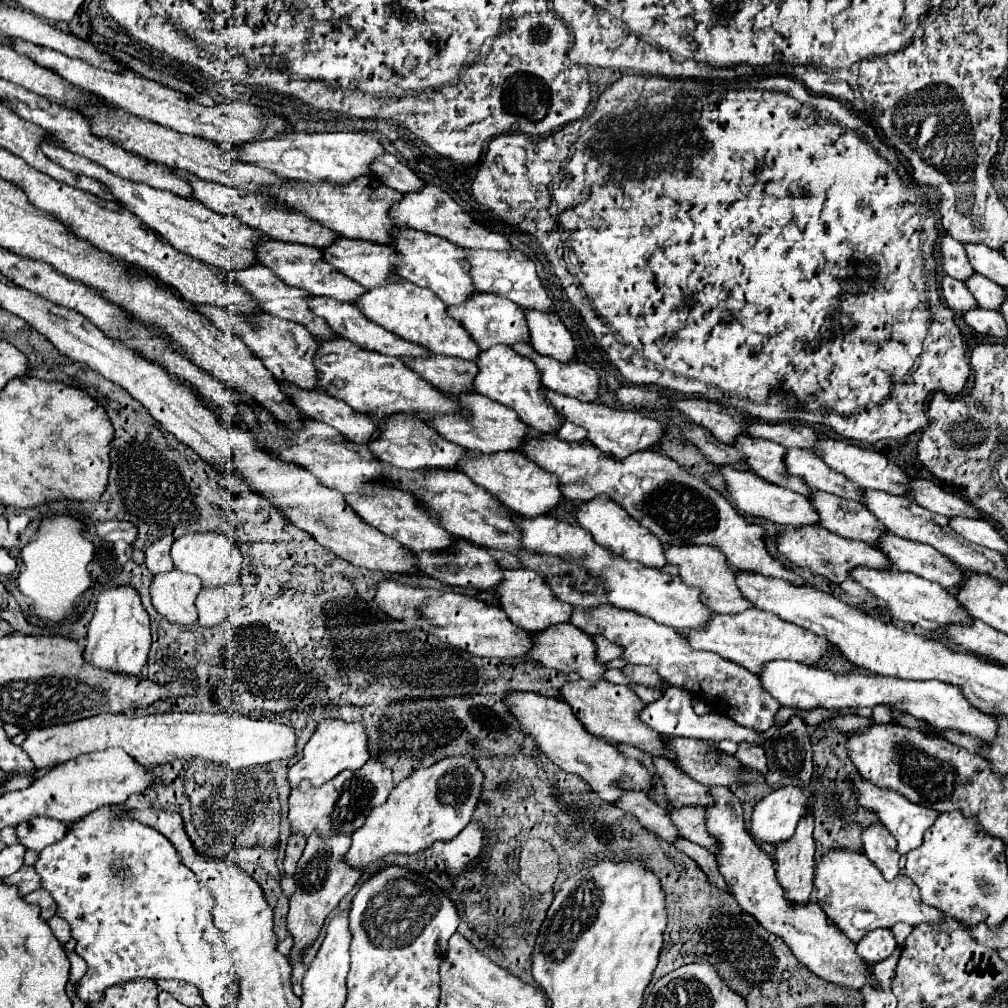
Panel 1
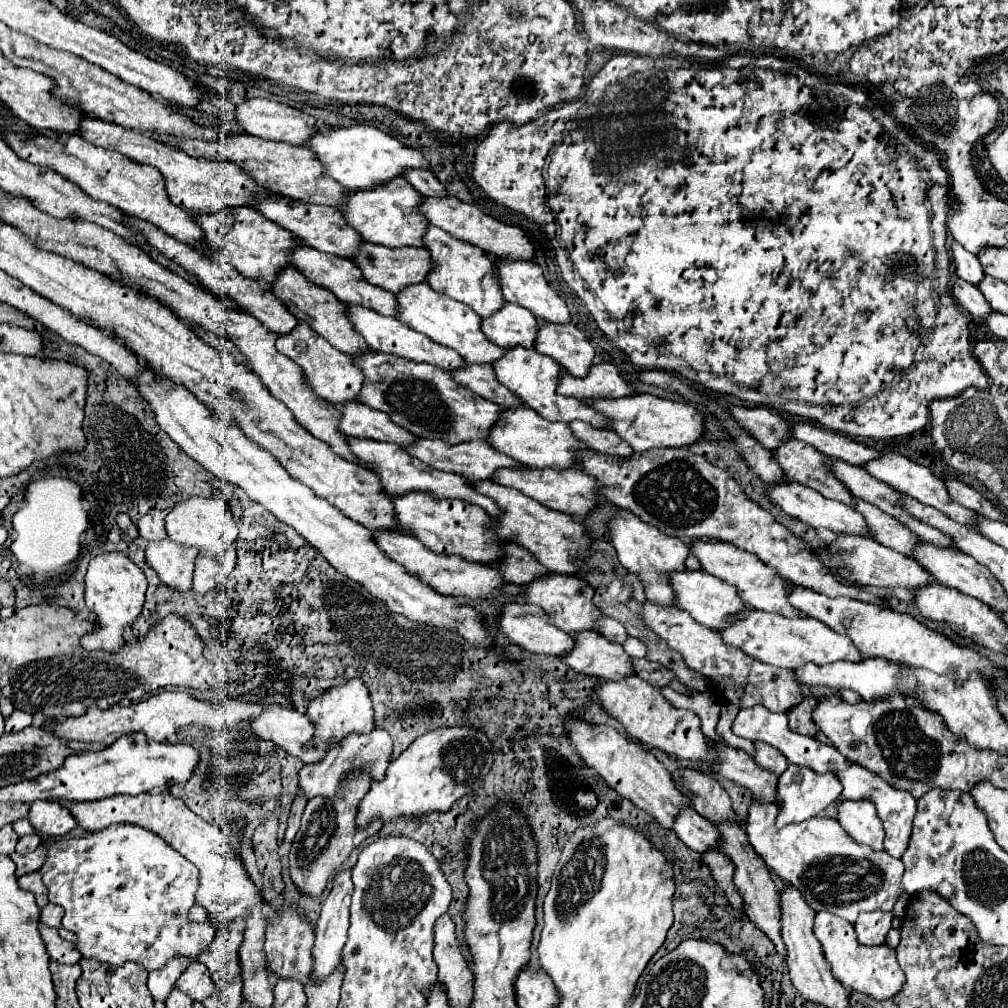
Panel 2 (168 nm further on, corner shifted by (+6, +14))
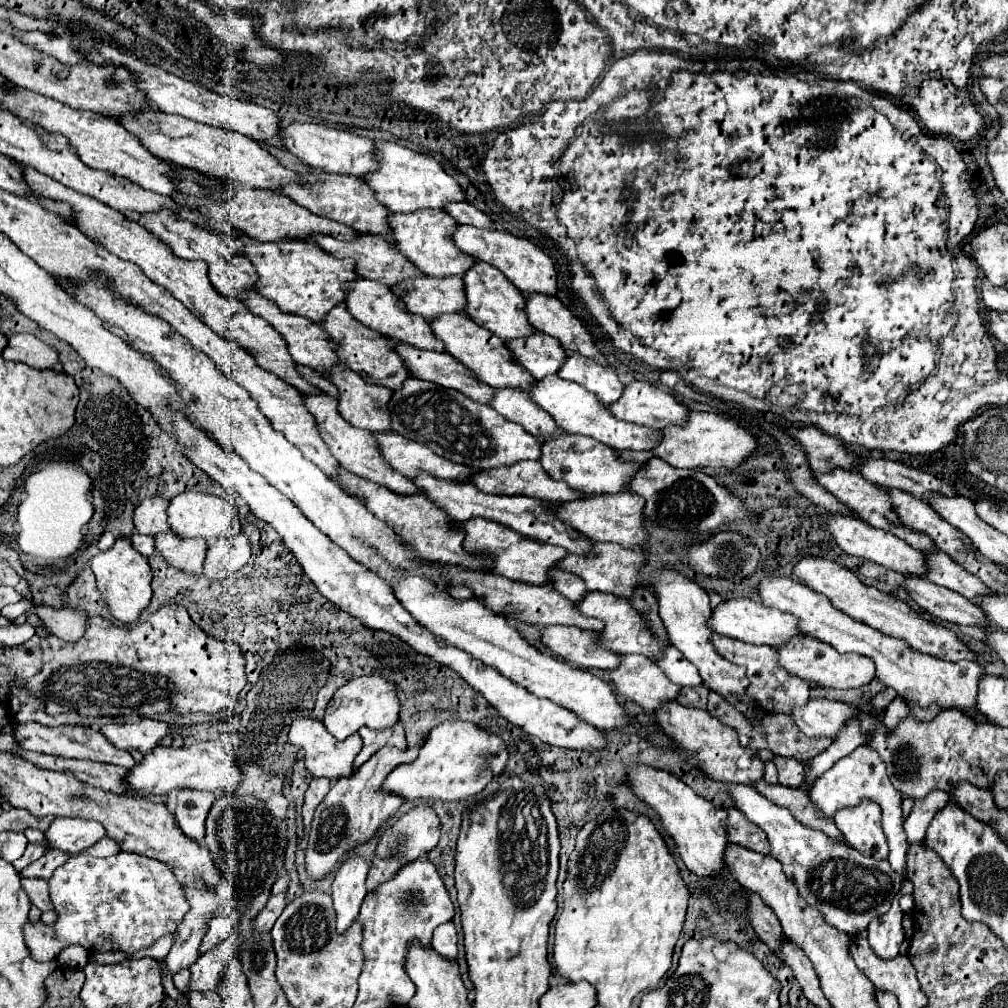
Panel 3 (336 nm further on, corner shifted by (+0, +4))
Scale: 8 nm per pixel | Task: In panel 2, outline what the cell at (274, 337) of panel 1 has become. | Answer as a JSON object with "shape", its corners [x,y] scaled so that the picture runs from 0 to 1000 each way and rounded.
{"shape":[[[296,319],[292,327],[276,333],[274,347],[282,353],[288,353],[290,359],[294,359],[300,365],[304,381],[321,397],[325,399],[351,399],[353,397],[359,385],[359,377],[361,377],[359,369],[349,361],[349,355],[345,351],[331,347],[331,343],[323,339],[323,335],[319,335],[308,325],[308,321]]]}

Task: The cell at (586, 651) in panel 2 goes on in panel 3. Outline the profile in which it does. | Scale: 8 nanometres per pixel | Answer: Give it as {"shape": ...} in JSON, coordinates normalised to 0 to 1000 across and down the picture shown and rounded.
{"shape":[[[617,651],[615,663],[605,667],[611,685],[635,698],[643,708],[649,708],[657,698],[667,696],[675,688],[675,681],[667,679],[649,655],[641,651]]]}

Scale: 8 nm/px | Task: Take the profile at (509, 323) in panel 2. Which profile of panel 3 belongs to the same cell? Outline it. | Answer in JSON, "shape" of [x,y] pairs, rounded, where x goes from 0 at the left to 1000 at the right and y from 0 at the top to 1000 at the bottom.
{"shape":[[[532,329],[526,335],[504,337],[502,343],[532,377],[538,377],[544,371],[554,371],[562,357],[562,347],[556,339],[538,329]]]}

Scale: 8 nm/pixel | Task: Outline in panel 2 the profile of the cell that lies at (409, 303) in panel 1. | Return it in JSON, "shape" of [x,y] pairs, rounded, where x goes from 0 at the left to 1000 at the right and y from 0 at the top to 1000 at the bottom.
{"shape":[[[417,280],[411,284],[403,284],[393,292],[393,300],[395,300],[395,308],[393,308],[393,315],[395,319],[403,321],[405,325],[423,331],[427,337],[444,343],[448,347],[452,347],[462,359],[470,359],[470,361],[488,361],[492,359],[500,345],[484,339],[480,335],[480,331],[476,329],[476,313],[470,312],[470,308],[466,308],[466,304],[458,302],[458,300],[450,300],[448,296],[442,296],[440,292],[435,292],[433,288],[429,288],[425,284],[425,280]]]}

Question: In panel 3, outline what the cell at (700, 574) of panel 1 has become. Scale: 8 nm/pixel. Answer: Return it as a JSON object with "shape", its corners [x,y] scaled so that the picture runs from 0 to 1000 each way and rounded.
{"shape":[[[758,573],[752,581],[752,591],[756,599],[764,603],[772,603],[776,607],[788,609],[794,613],[794,623],[804,631],[827,641],[831,647],[851,647],[861,651],[869,657],[869,671],[881,681],[891,685],[897,696],[911,698],[921,702],[923,698],[937,702],[950,702],[950,704],[966,704],[968,688],[970,688],[970,673],[974,663],[968,657],[952,655],[952,657],[937,657],[929,651],[915,649],[905,645],[899,635],[879,631],[861,619],[843,613],[841,609],[833,607],[825,601],[825,597],[812,587],[806,587],[802,581],[786,575],[786,573]]]}

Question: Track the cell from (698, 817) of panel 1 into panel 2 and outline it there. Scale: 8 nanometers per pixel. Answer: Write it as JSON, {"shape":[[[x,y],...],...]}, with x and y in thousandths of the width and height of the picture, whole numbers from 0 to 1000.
{"shape":[[[718,815],[716,819],[710,819],[710,823],[716,827],[716,839],[712,839],[712,843],[716,847],[720,847],[730,861],[730,869],[728,869],[728,877],[736,887],[738,893],[738,905],[740,909],[770,937],[772,946],[780,948],[780,940],[778,935],[774,931],[774,899],[772,899],[772,881],[768,879],[768,875],[764,873],[762,867],[762,859],[756,855],[756,851],[752,851],[752,847],[748,845],[748,841],[744,839],[740,825],[726,815]]]}

